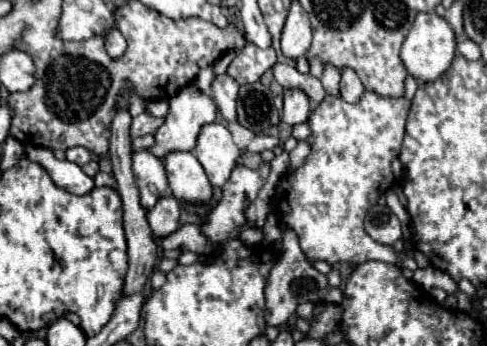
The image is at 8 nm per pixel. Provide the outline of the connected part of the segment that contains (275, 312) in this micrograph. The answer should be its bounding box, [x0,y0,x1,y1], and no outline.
[265,228,343,326]

